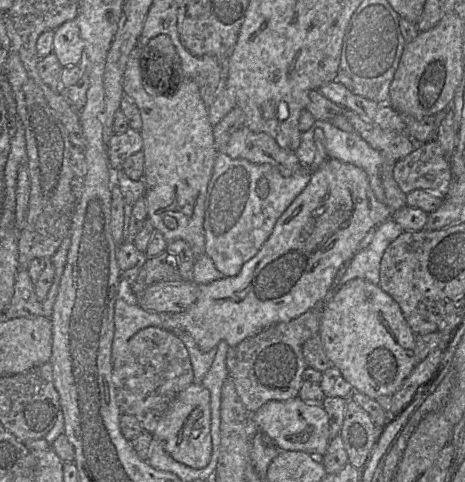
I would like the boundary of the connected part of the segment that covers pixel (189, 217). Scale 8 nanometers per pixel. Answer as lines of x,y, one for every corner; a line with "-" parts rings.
137,46
131,51
122,84
124,95
136,104
142,119
147,219
167,241
186,241
197,258
205,254
205,201
218,154
208,108
192,79
182,79
172,94
153,89
142,74
140,53

